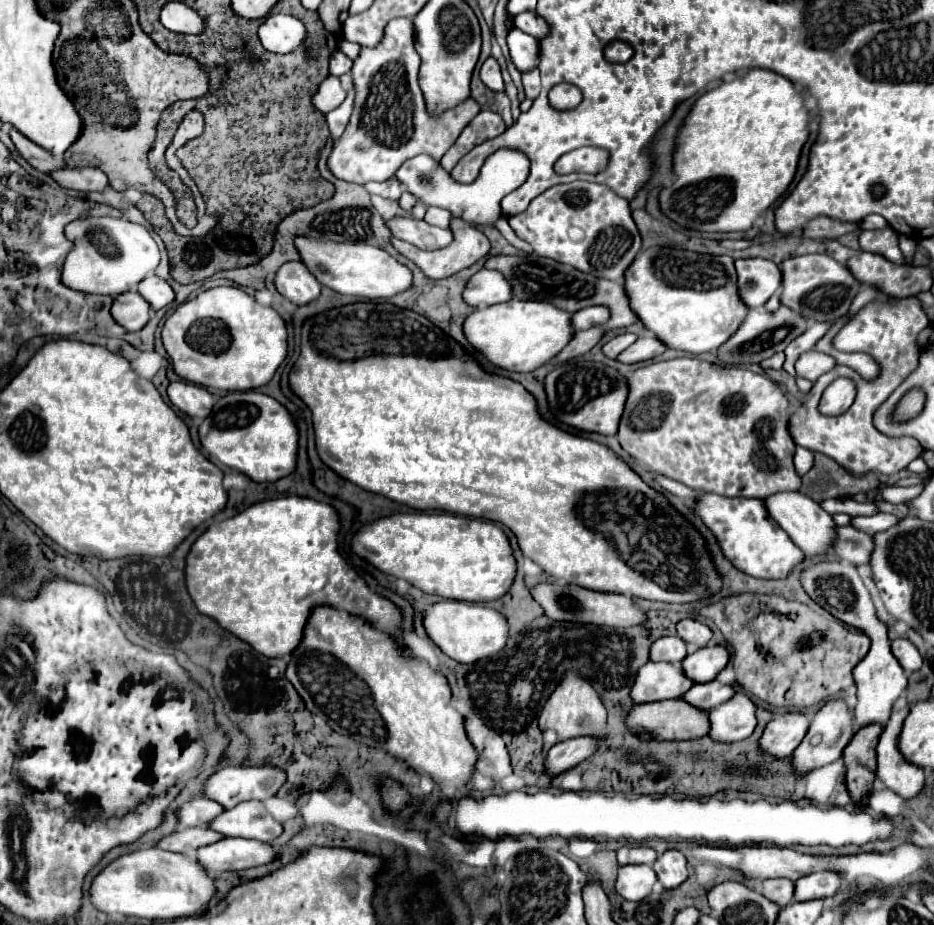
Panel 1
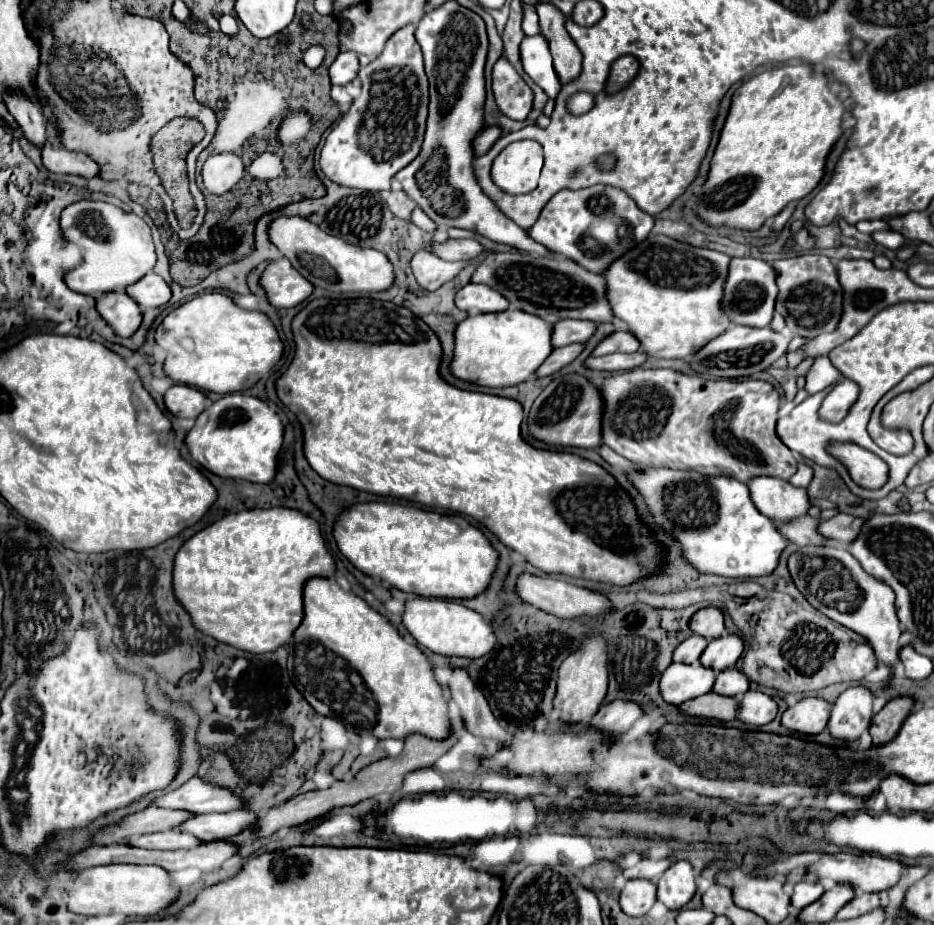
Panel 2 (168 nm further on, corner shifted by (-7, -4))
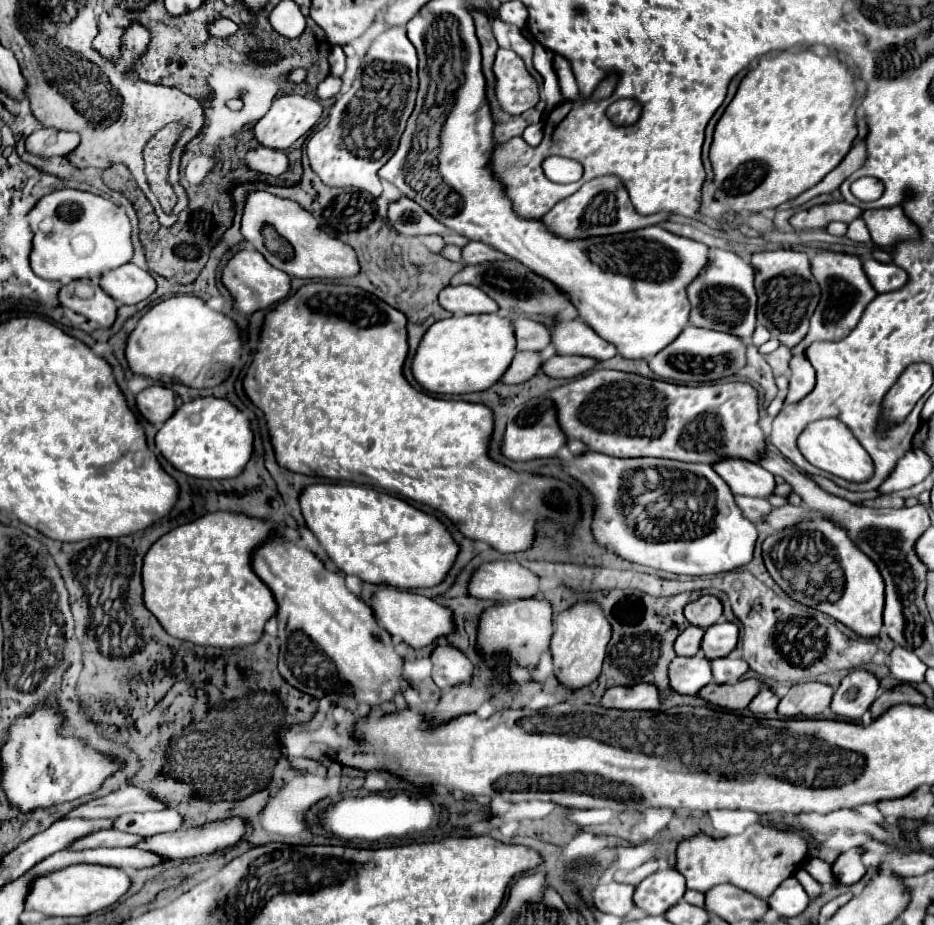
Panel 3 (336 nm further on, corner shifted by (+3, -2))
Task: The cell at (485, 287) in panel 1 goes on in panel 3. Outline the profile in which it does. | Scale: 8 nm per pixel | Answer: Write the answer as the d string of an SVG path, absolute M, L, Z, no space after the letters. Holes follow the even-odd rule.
M447 286L439 292L439 304L455 316L495 314L499 310L497 302L475 286Z

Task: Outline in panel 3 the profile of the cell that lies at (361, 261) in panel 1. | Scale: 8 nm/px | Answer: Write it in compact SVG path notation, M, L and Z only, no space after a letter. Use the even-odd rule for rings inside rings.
M255 190L255 192L247 194L245 208L243 208L243 220L241 220L241 234L245 240L249 240L255 246L255 250L259 250L265 256L265 260L271 266L287 272L289 276L309 278L309 280L313 280L313 278L335 280L335 278L355 276L359 272L359 262L355 258L355 250L349 244L319 230L319 224L313 218L313 214L305 212L305 208L301 208L297 202L273 196L263 190ZM267 224L273 226L275 232L289 242L291 254L273 254L265 248L265 240L263 240L261 230Z

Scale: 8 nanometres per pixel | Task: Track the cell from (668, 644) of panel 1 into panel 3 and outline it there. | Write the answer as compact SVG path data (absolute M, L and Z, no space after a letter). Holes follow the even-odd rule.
M689 626L685 632L679 634L677 642L675 642L675 652L679 656L695 656L701 648L701 640L703 640L705 630L697 628L697 626Z

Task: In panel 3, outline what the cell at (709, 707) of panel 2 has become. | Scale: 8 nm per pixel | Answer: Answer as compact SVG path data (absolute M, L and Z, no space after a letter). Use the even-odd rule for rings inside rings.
M749 678L739 680L735 684L707 684L699 690L699 696L705 698L709 704L727 708L727 710L743 710L761 690L761 680Z

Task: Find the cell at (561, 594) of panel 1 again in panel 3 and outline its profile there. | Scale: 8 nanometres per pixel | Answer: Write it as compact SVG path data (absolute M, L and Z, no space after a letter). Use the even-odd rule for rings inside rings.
M485 562L469 580L469 596L481 600L509 602L539 592L539 578L517 562Z

